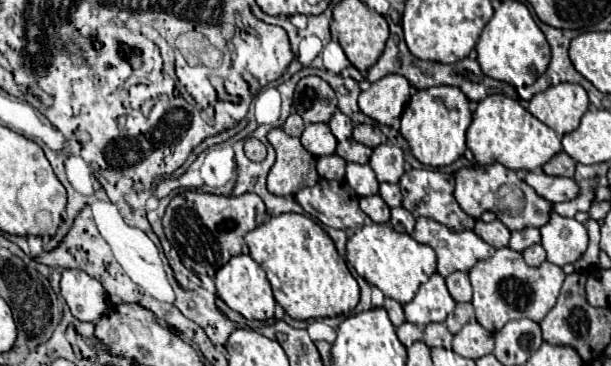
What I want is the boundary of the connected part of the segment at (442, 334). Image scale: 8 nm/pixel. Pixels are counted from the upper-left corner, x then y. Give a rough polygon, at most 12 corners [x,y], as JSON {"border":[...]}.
{"border":[[428,324],[422,342],[426,346],[452,348],[446,324]]}

